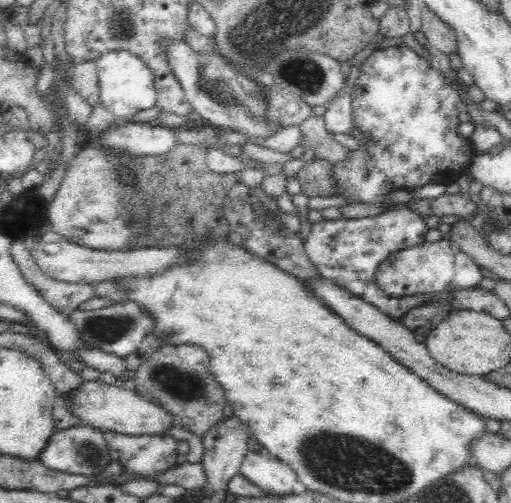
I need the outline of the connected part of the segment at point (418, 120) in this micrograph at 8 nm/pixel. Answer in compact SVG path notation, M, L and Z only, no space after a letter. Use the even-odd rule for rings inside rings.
M405 45L391 46L375 51L362 63L350 95L355 126L368 139L360 142L356 150L349 151L345 160L332 164L331 176L339 193L336 196L353 203L389 203L389 193L395 190L413 192L431 182L447 185L468 173L471 160L476 154L475 147L471 139L459 135L457 131L459 114L464 111L465 104L444 67L430 65Z

